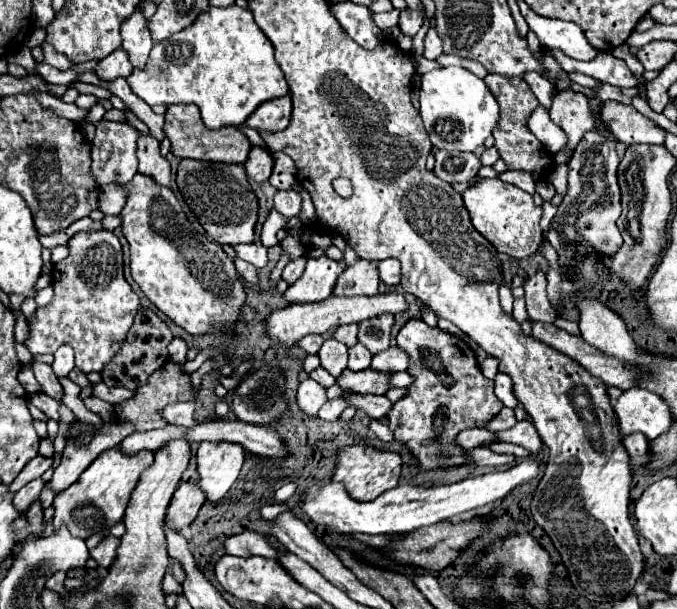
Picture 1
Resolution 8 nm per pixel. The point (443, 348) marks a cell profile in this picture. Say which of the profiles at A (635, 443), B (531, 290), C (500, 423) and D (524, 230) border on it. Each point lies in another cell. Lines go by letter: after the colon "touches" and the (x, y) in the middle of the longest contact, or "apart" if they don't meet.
A: apart
B: apart
C: touches (492, 416)
D: apart

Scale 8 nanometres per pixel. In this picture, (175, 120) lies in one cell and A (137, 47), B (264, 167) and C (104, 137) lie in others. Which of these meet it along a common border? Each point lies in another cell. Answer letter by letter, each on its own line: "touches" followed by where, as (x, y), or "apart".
A: apart
B: touches (248, 154)
C: apart

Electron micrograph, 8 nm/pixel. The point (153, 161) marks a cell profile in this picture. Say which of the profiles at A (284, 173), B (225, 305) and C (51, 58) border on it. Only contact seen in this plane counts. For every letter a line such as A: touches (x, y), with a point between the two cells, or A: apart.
A: apart
B: touches (153, 179)
C: apart

